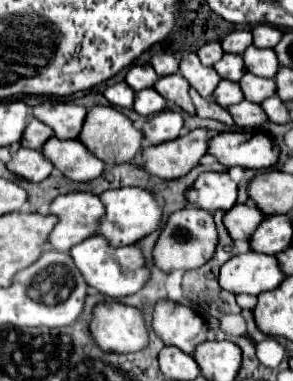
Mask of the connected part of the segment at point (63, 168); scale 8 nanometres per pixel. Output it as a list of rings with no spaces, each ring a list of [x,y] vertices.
[[[52,136],[42,146],[42,156],[46,156],[66,178],[76,182],[90,182],[104,170],[104,162],[84,148],[80,140],[58,140]]]

